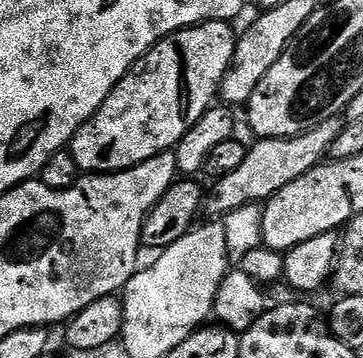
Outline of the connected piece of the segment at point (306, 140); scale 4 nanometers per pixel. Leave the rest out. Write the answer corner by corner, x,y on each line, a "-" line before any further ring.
334,118
324,120
318,127
311,129
309,132
304,132
298,136
288,136
287,138
271,138
270,140
258,139
257,143
249,148
247,158
243,158
243,163
235,170
231,170
231,174
220,177
216,181
217,184
213,188
213,197
208,197
207,212
210,212
210,217
224,218
229,212
237,210
239,207
244,207
247,204
256,204
270,200
275,193
283,190
283,186
291,186
291,182
295,182
295,178
303,178
303,174
307,174
307,170
311,170
316,164
322,163
326,159
331,142
335,142
335,138
341,133
343,124
340,119

